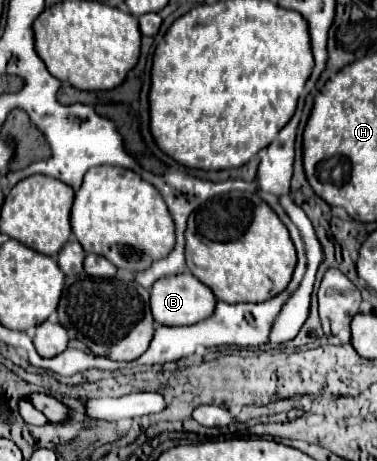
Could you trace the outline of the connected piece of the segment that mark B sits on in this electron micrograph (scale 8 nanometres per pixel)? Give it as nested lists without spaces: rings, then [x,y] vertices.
[[[183,271],[179,275],[169,275],[165,279],[159,279],[159,283],[153,283],[149,299],[153,319],[159,325],[195,325],[213,313],[215,303],[217,299],[211,293],[211,289],[203,285],[199,279],[195,279],[189,271]]]

